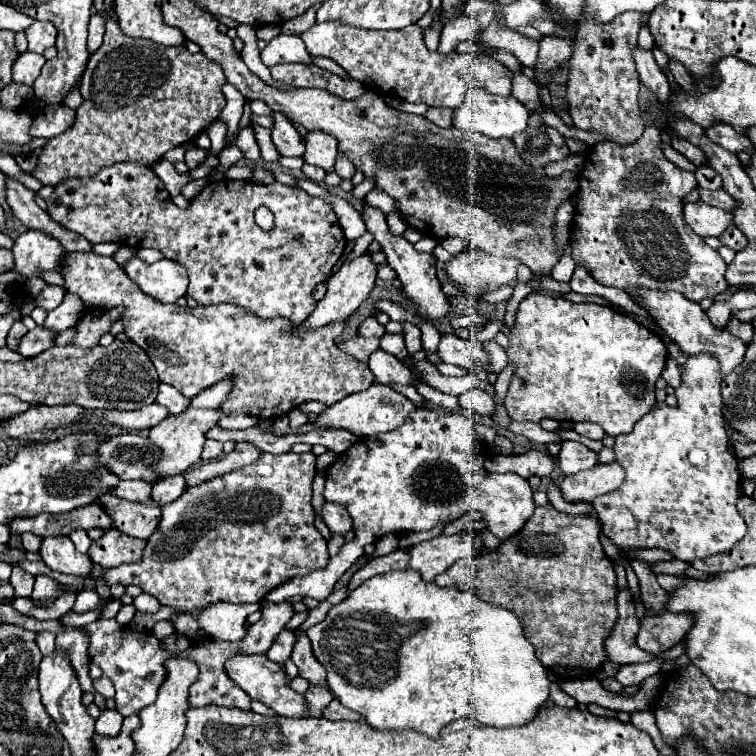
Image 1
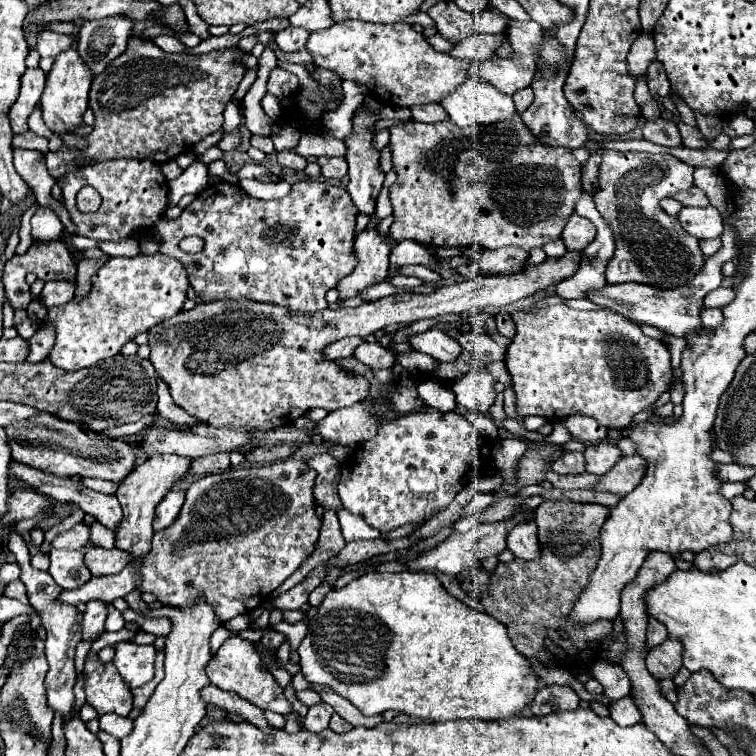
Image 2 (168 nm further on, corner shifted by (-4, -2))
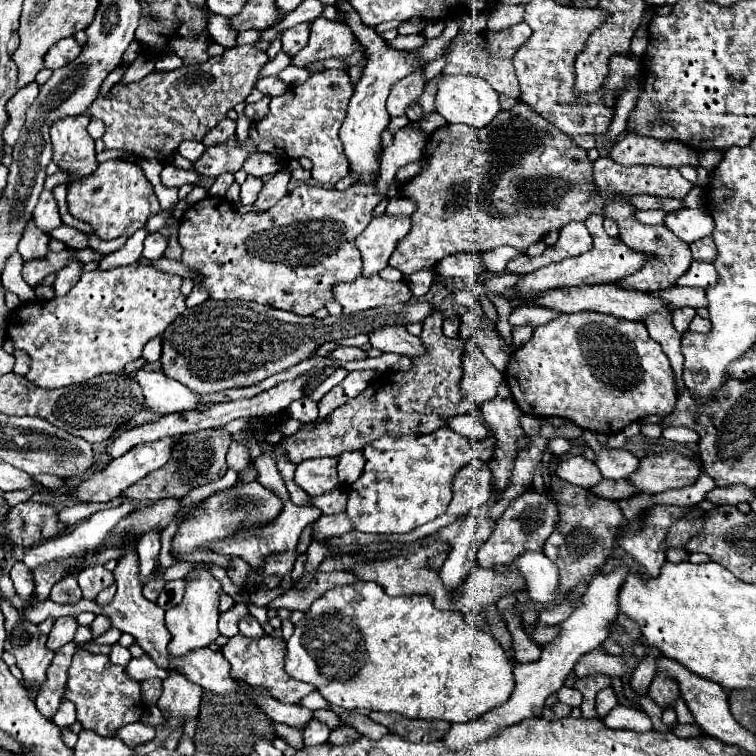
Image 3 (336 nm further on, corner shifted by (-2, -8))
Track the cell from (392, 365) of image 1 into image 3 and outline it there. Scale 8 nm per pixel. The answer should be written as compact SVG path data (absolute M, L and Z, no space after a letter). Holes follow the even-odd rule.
M339 346L335 348L333 352L327 354L327 358L333 358L333 360L363 360L367 354L361 350L361 348L353 348L353 346Z

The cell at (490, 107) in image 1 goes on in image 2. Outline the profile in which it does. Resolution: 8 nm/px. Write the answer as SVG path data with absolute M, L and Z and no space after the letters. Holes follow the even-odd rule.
M471 76L453 96L441 100L441 106L447 110L449 120L461 128L495 124L519 114L513 98L501 94L495 86L481 80L481 76Z

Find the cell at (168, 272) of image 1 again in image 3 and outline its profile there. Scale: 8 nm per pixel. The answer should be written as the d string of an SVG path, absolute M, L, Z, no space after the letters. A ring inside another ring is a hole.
M135 262L131 266L85 272L79 282L65 294L53 300L35 300L19 304L7 320L7 338L15 350L23 350L29 358L29 372L25 378L41 388L63 388L81 384L99 374L121 372L125 364L141 356L143 346L161 334L185 310L185 296L181 294L181 278L161 272L153 266Z

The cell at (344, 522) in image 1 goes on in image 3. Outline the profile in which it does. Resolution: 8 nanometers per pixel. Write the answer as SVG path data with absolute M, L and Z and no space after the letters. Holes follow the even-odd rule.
M315 458L297 464L295 484L303 488L309 496L319 496L337 488L337 458Z

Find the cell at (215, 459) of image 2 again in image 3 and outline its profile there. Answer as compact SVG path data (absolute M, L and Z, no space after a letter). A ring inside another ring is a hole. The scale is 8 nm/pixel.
M209 428L209 430L199 430L191 434L187 440L187 434L173 446L169 462L129 486L121 496L127 500L161 500L161 498L183 498L187 492L193 488L199 488L203 484L221 480L225 470L227 470L227 450L231 446L231 434L223 428Z

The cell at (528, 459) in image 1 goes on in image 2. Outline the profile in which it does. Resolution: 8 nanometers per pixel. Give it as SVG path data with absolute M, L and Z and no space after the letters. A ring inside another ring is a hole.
M563 452L561 458L551 462L551 470L557 474L581 474L585 472L585 458L581 452Z

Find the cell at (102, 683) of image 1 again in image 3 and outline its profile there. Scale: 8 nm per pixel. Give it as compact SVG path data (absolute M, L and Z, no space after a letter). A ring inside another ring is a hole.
M77 650L73 662L67 670L65 684L65 700L71 700L77 706L77 720L85 730L93 730L99 736L117 736L117 730L139 722L139 718L147 712L147 704L141 700L141 688L137 680L131 680L125 674L123 666L111 664L109 656L91 654L87 650Z

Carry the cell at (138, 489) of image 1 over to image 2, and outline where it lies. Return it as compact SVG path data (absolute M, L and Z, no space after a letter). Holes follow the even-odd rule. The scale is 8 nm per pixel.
M83 478L83 484L91 490L103 492L103 494L115 494L119 488L117 482L107 482L107 480L99 480L99 478Z

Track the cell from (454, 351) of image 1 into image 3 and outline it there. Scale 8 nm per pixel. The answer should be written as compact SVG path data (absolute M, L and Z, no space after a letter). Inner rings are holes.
M383 326L379 330L373 330L369 334L369 342L381 352L395 352L409 358L423 354L419 338L411 336L403 326Z

